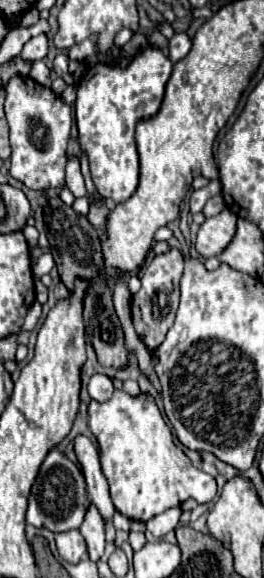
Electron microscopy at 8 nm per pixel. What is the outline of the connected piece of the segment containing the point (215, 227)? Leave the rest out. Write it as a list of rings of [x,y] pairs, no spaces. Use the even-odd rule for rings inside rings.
[[[229,208],[221,210],[217,216],[207,218],[197,232],[197,240],[195,240],[197,252],[203,258],[219,256],[233,240],[235,228],[237,228],[237,216]]]

